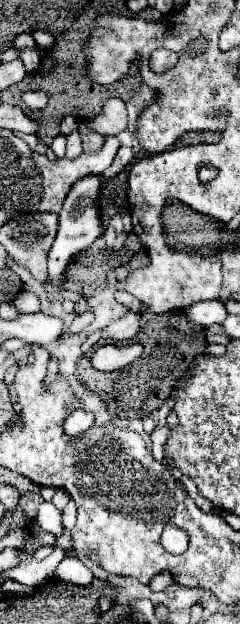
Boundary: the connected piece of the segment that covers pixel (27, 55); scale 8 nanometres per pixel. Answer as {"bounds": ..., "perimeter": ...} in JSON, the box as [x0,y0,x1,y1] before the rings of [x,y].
{"bounds":[19,48,41,74],"perimeter":[[[25,48],[25,50],[21,50],[21,56],[19,56],[19,58],[23,60],[23,64],[25,64],[25,68],[27,68],[27,72],[29,72],[29,74],[31,74],[31,72],[35,72],[35,70],[39,68],[41,58],[39,58],[39,54],[37,54],[37,52],[33,52],[33,50]]]}

